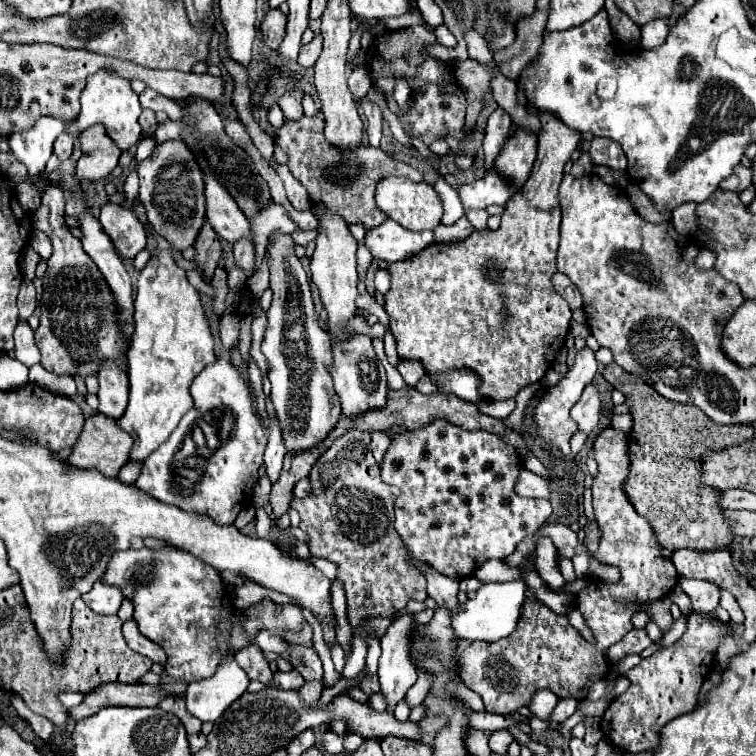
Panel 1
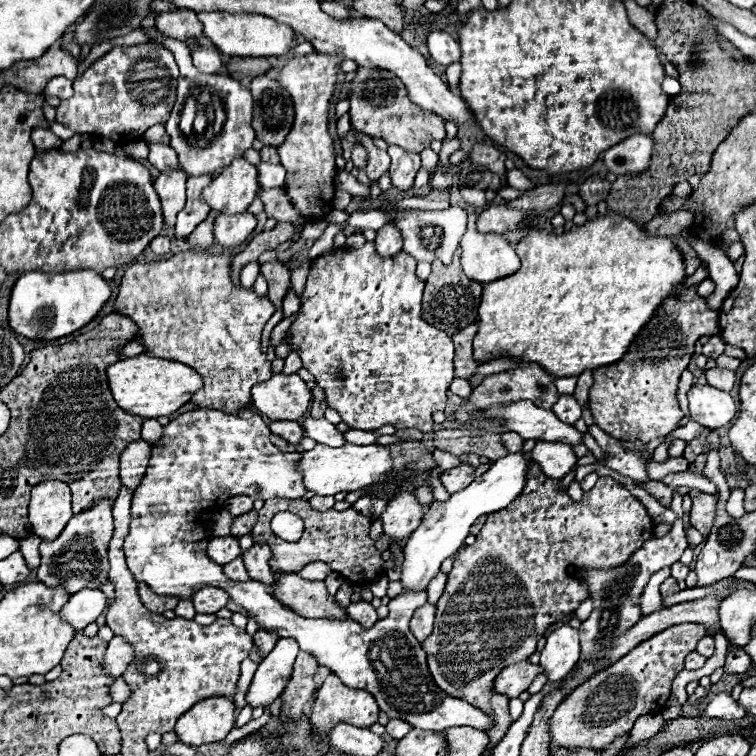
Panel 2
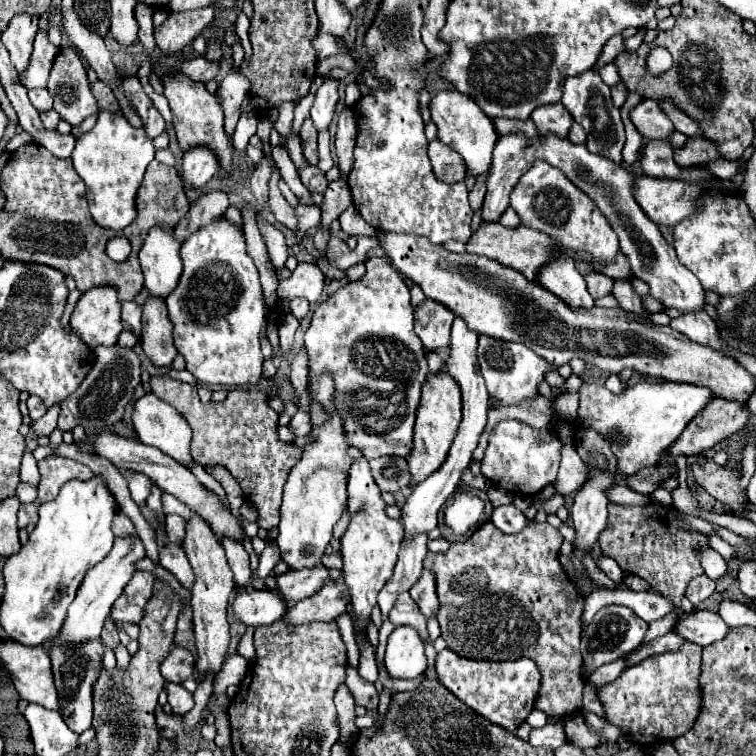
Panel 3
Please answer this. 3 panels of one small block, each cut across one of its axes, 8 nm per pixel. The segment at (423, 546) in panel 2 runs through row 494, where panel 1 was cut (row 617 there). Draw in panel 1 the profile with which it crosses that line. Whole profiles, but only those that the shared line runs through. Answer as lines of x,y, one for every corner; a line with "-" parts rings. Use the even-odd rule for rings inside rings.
512,580
512,582
488,582
484,584
472,600
466,600
460,604
460,612
452,616
450,628
454,630
454,636
460,640
486,640
494,642
500,638
510,636
518,624
520,608
526,598
526,582

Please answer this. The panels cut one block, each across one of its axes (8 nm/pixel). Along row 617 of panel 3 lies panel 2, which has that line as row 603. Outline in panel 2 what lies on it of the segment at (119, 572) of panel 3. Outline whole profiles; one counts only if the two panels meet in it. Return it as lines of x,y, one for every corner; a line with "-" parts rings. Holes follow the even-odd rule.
84,588
70,596
66,606
62,608
62,618
72,624
76,630
82,630
86,624
96,622
96,618
104,612
108,598
98,588

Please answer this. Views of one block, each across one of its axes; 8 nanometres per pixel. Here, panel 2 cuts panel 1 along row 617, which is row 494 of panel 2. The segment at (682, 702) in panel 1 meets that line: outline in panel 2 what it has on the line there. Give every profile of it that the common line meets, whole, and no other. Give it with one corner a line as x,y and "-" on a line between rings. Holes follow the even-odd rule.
690,490
690,496
692,496
692,510
690,510
690,516
692,516
692,526
696,530
700,530
704,536
708,536
712,524
714,524
714,518
716,518
716,502
718,502
718,496
714,494
704,494
700,490

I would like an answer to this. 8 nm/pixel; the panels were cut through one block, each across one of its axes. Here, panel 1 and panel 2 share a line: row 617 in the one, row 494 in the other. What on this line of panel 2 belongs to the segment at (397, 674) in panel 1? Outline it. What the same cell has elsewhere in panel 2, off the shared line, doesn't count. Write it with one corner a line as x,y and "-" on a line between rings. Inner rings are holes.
402,492
388,500
386,512
380,516
384,524
384,534
394,540
408,540
410,534
420,526
424,508
412,492

